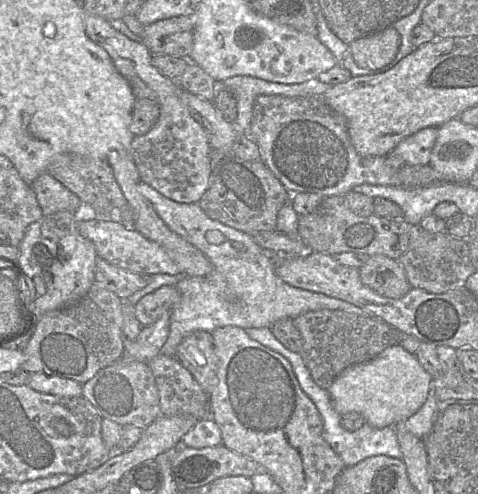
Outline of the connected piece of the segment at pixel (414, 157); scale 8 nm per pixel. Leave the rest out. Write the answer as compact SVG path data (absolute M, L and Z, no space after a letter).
M437 127L421 129L415 134L403 139L390 154L400 158L408 165L426 165L429 163L437 134Z

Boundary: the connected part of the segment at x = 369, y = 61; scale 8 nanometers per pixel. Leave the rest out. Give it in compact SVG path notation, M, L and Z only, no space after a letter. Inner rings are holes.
M389 26L353 41L349 49L361 67L374 70L389 64L395 58L400 44L399 32Z

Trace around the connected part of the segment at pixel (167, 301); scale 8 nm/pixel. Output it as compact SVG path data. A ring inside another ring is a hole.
M175 285L162 286L159 289L155 290L154 292L145 295L140 301L138 301L134 309L135 316L142 326L150 325L154 323L156 320L158 320L158 318L162 316L165 312L169 311L171 317L171 311L175 307L175 305L179 302L179 300L180 300L180 293Z

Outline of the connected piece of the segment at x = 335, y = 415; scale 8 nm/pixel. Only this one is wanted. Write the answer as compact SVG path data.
M250 328L245 330L249 337L260 344L276 351L289 361L292 366L293 372L299 382L301 389L311 399L320 413L323 420L323 438L337 453L343 461L345 467L353 466L358 462L377 455L385 455L396 459L402 460L402 452L399 447L397 435L394 427L376 428L368 423L364 423L361 428L355 431L345 430L340 423L340 414L334 409L329 392L326 389L319 387L312 379L310 372L299 353L288 350L282 343L280 343L270 328Z

